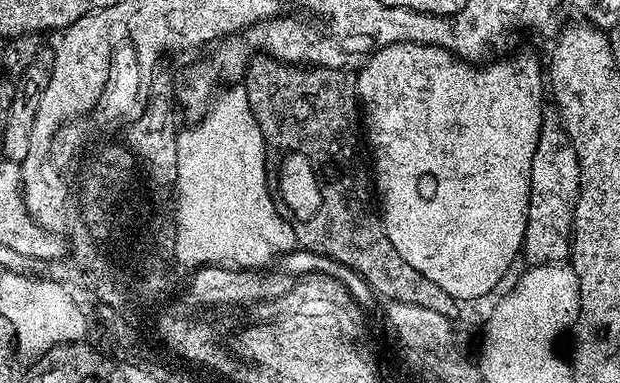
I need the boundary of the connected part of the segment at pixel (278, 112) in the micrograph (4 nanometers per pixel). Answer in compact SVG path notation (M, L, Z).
M271 53L256 54L248 62L245 86L251 112L261 129L263 144L267 147L267 188L273 205L293 229L296 244L302 250L348 266L368 283L376 296L383 298L384 295L384 300L408 302L454 320L461 307L460 300L445 293L445 289L429 281L429 277L417 273L417 269L413 269L413 265L409 265L409 261L405 261L405 257L393 249L393 241L389 241L382 218L373 206L372 192L371 195L367 192L369 171L363 168L363 155L359 152L361 104L356 76L349 72L341 67L304 69L299 65L283 63Z

